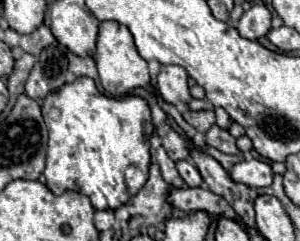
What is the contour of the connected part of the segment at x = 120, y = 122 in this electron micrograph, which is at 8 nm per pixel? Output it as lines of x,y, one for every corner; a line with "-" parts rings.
78,77
44,99
42,117
50,135
44,175
54,195
72,189
88,195
94,209
118,209
146,183
154,125
144,97
114,99
100,93
90,77

